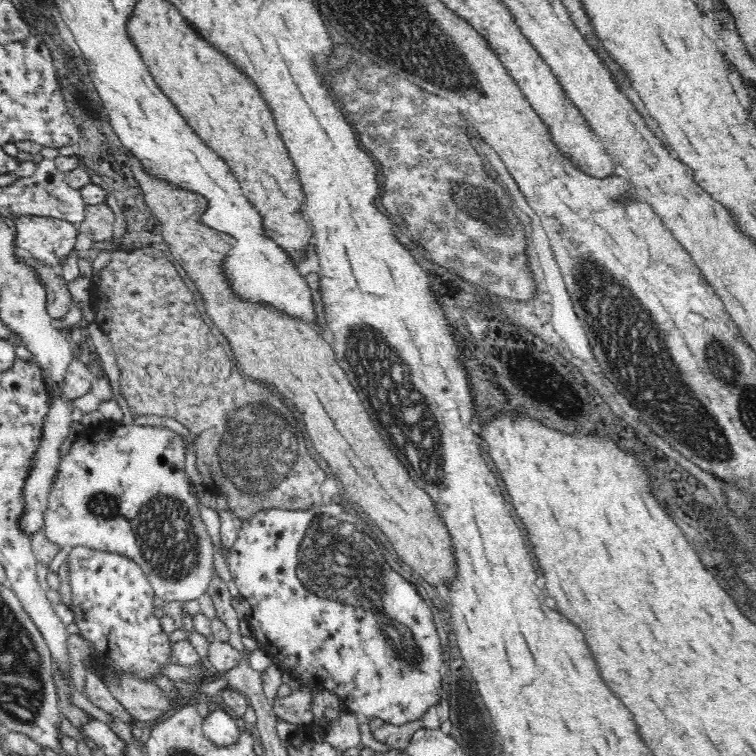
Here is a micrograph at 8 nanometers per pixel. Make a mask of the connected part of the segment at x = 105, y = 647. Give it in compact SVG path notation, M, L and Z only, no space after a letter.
M73 546L65 554L72 592L72 603L68 609L74 613L74 622L78 625L80 636L94 646L92 666L112 673L126 673L146 681L160 676L162 668L172 663L170 654L173 643L169 634L162 629L159 618L154 616L155 593L142 568L122 554L85 546Z

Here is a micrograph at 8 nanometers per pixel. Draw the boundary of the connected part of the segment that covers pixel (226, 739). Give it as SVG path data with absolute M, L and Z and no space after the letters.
M216 708L203 718L204 737L218 747L230 747L239 742L240 730L235 717L222 709Z

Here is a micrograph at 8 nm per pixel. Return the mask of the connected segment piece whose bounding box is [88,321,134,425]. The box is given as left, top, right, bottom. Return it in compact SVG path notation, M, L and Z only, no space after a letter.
M94 321L88 325L88 331L91 339L96 347L96 351L104 373L106 373L112 387L112 397L116 400L119 407L122 409L124 417L121 420L122 425L133 424L134 420L124 396L122 396L121 386L119 382L120 370L118 368L112 342L101 330L101 327Z

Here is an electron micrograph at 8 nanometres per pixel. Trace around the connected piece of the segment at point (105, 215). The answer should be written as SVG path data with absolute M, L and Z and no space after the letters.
M106 203L85 206L84 220L78 224L79 232L94 242L112 239L114 213Z

